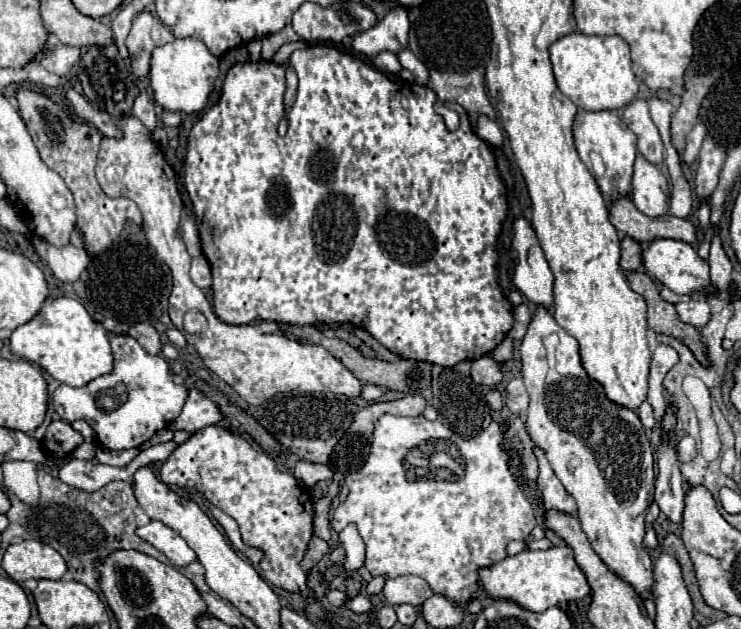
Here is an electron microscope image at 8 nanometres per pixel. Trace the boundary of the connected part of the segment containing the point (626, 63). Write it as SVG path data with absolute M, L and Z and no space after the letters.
M570 33L550 45L550 61L558 89L578 107L586 111L620 109L636 99L638 81L632 71L630 49L618 35L590 37L584 33Z

